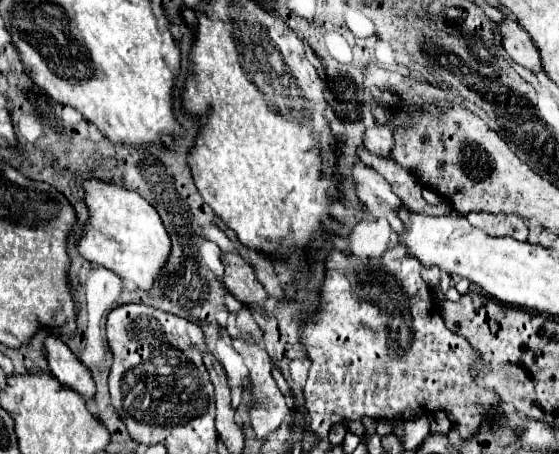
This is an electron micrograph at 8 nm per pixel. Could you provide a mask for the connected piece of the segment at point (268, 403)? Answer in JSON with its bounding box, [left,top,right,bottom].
[234,338,292,438]

